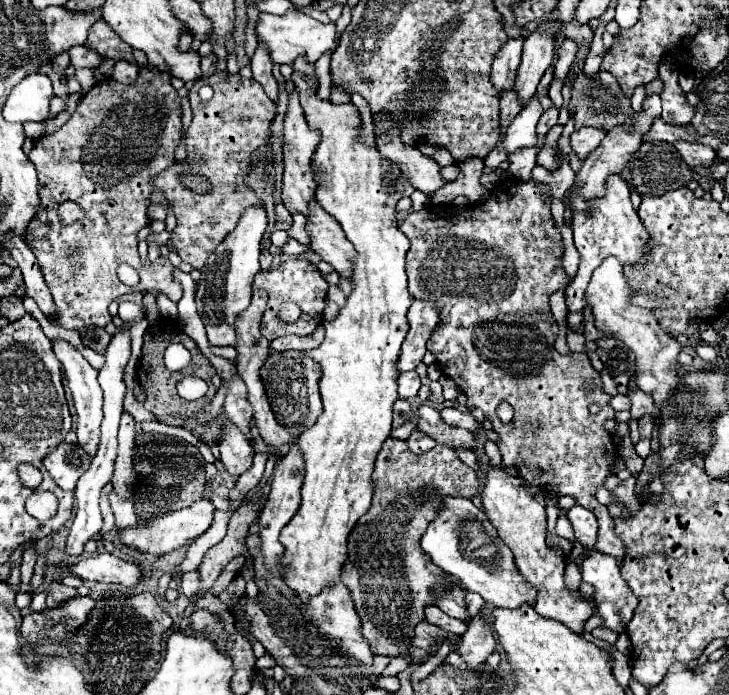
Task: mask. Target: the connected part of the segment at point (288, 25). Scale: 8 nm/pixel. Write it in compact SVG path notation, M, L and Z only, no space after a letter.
M290 8L288 14L284 16L260 14L256 24L256 38L266 46L268 56L274 64L292 64L298 56L306 56L310 62L316 62L324 52L334 48L334 36L336 36L334 22L322 24L296 8Z

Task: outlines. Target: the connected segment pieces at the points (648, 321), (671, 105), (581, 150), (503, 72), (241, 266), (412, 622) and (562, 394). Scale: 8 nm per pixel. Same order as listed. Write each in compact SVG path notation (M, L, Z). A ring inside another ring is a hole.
M610 256L606 258L592 274L592 282L586 290L586 298L592 306L592 314L596 318L596 328L604 332L612 332L614 338L622 340L636 356L636 374L638 374L638 388L648 392L654 398L656 408L660 410L662 404L676 392L680 384L680 366L676 364L676 356L680 354L680 344L668 336L660 324L656 322L654 314L646 308L640 308L632 302L634 292L630 290L620 262Z
M660 68L664 92L662 92L662 120L674 122L674 124L690 124L692 114L696 114L696 108L686 102L686 94L682 92L678 84L678 72L674 68Z
M580 128L572 134L572 150L580 160L586 160L590 152L594 152L604 140L604 130L600 128Z
M508 38L504 48L496 54L492 64L492 84L500 92L512 90L514 78L520 66L520 54L522 54L522 42L524 38Z
M264 206L248 208L240 218L236 230L228 234L228 238L216 248L216 252L210 254L206 266L202 268L200 288L196 292L196 304L212 346L236 346L234 324L238 314L250 306L252 280L256 272L260 272L260 264L258 264L260 240L262 234L266 232L266 226L268 226L268 218Z
M390 436L378 454L374 484L372 506L348 538L350 556L342 570L342 584L350 590L356 612L360 612L362 632L368 644L372 644L372 654L398 656L414 664L408 656L414 638L412 632L424 620L424 608L436 604L432 592L438 590L438 578L444 576L448 586L460 586L420 548L420 536L446 496L472 498L480 482L476 472L458 458L456 450L436 446L430 452L414 454L406 440Z
M506 176L492 188L490 196L476 206L428 206L410 214L412 220L408 220L408 228L404 228L404 234L412 240L412 280L408 280L408 284L412 298L436 300L436 304L440 304L442 324L432 332L428 350L436 356L442 374L452 378L466 394L466 406L480 408L484 416L492 420L494 432L500 434L498 448L504 466L514 466L520 478L530 486L550 486L558 496L574 496L580 506L592 510L600 524L594 548L614 556L618 564L622 564L626 546L614 532L614 518L608 508L594 498L596 490L602 488L602 482L612 474L610 466L616 460L612 434L604 430L604 422L614 418L614 410L608 404L610 396L602 392L600 374L592 368L586 354L562 356L554 350L558 326L552 322L548 300L556 290L566 288L572 278L560 264L564 244L560 228L556 228L550 214L550 200L536 182ZM586 378L594 382L594 390L588 394L584 390ZM500 402L508 402L514 408L510 424L500 422L496 414ZM590 404L598 404L600 412L590 414Z

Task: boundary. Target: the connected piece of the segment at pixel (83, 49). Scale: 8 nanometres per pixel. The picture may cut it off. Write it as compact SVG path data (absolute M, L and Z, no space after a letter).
M74 46L68 50L68 54L70 54L70 64L74 68L100 68L102 62L106 60L106 56L98 54L90 46Z

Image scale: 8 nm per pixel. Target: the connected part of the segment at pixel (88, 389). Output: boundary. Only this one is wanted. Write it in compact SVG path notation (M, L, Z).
M64 340L54 342L54 354L64 366L64 374L68 378L68 386L74 396L74 406L76 406L76 414L78 414L78 430L76 430L78 444L84 448L88 458L92 458L100 444L100 424L102 424L102 390L98 384L98 370L94 370L86 362L86 358L72 344L68 344Z

